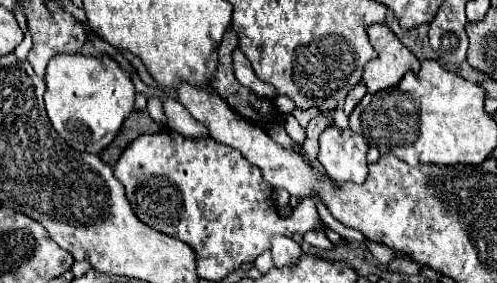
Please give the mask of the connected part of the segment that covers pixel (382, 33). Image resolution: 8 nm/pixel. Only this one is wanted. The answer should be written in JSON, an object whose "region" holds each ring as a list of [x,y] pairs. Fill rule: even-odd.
{"region":[[[386,23],[370,25],[368,37],[372,41],[372,47],[378,53],[376,59],[372,59],[364,65],[362,81],[368,89],[368,93],[388,89],[396,81],[400,81],[400,77],[406,71],[420,69],[420,61],[410,53],[410,49],[406,49],[406,45],[402,45],[394,37],[392,29]]]}

